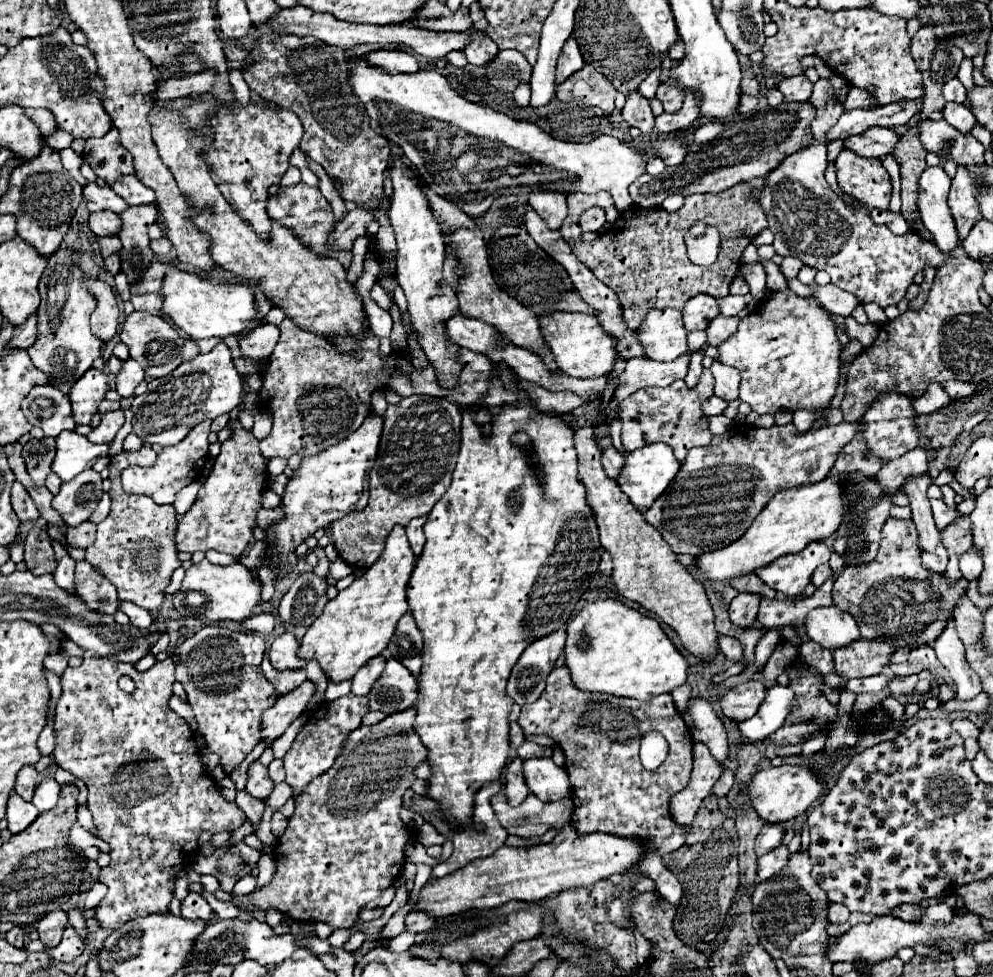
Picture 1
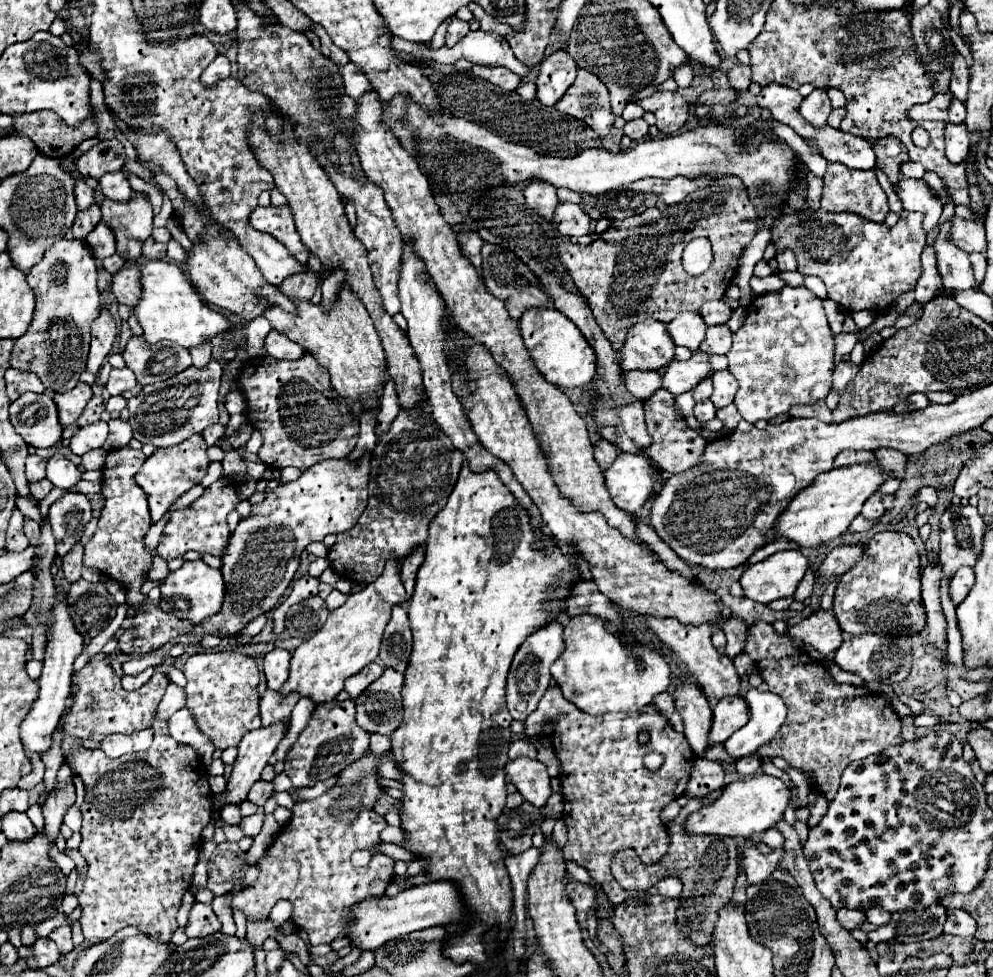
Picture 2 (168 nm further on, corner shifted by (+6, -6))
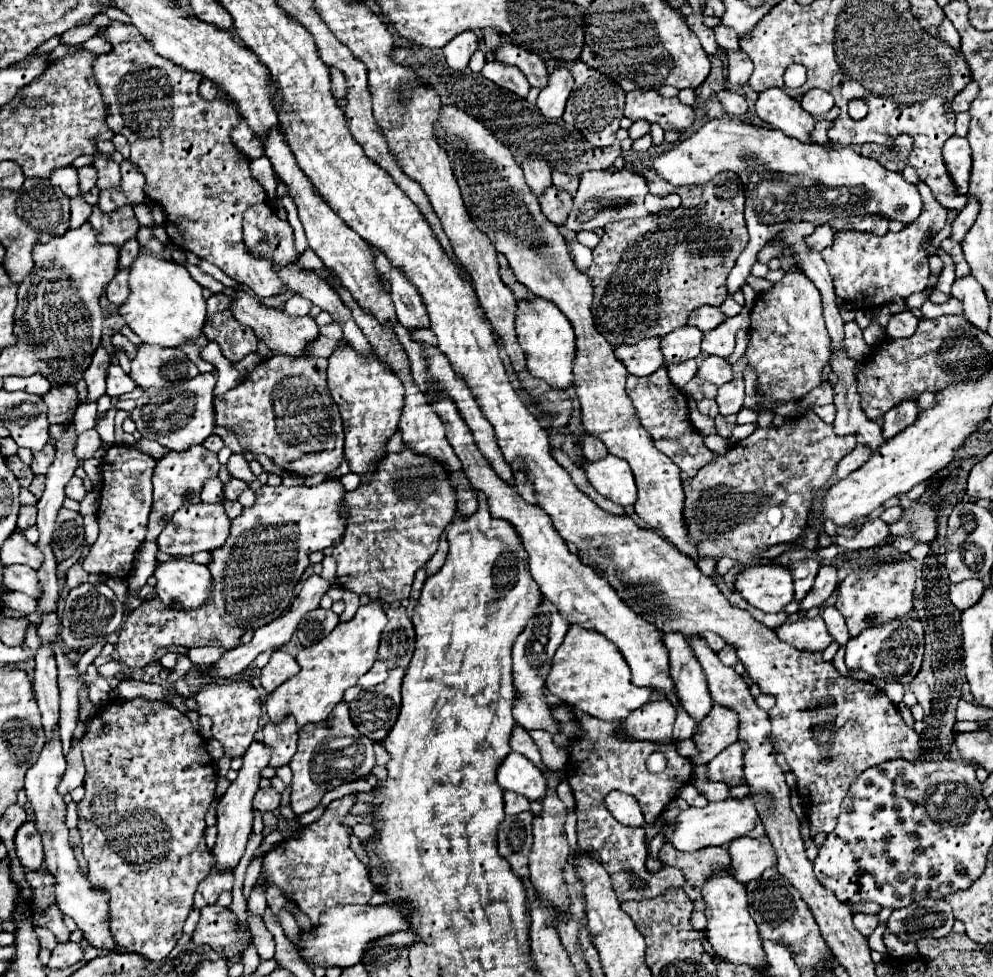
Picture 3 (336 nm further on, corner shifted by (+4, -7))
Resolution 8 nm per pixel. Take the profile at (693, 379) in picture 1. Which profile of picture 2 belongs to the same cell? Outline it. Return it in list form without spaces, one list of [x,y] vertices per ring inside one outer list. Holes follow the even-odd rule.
[[[710,399],[698,401],[698,403],[694,405],[694,417],[696,417],[700,423],[706,423],[706,421],[714,419],[714,417],[716,417],[716,409],[714,409],[712,401],[710,401]]]

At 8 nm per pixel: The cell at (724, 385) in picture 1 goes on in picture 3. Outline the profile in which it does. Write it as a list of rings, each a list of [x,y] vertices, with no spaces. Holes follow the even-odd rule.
[[[736,364],[734,366],[736,378],[732,382],[728,382],[726,386],[720,386],[718,388],[716,402],[718,402],[718,412],[722,416],[738,414],[742,410],[742,402],[744,402],[744,380],[742,380],[742,372],[744,372],[744,368]]]

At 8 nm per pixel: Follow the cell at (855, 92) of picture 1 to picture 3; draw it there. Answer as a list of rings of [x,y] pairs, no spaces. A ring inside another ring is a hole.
[[[816,122],[814,124],[814,128],[812,128],[812,132],[810,132],[810,138],[814,140],[814,142],[818,142],[818,144],[826,144],[826,142],[830,142],[828,140],[828,128],[830,128],[830,122]]]

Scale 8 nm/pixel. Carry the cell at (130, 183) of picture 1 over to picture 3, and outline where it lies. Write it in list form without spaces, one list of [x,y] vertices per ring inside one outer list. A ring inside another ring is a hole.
[[[94,154],[94,160],[92,160],[92,166],[98,170],[98,182],[96,186],[100,190],[106,190],[106,188],[112,188],[112,186],[118,186],[120,184],[120,168],[114,160],[106,160],[110,158],[108,154]]]

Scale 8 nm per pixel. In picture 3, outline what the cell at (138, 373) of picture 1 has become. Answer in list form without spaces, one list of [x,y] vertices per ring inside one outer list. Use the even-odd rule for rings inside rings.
[[[110,364],[108,372],[106,372],[106,394],[110,398],[118,398],[126,392],[132,392],[136,388],[134,380],[124,374],[124,370],[118,364]]]

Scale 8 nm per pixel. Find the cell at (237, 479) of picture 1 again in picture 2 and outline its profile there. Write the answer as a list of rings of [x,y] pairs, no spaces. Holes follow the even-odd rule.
[[[232,477],[218,479],[216,483],[206,487],[206,491],[190,507],[174,511],[170,515],[170,521],[166,523],[162,539],[156,547],[156,553],[164,561],[172,561],[176,557],[182,557],[186,551],[210,553],[210,555],[220,557],[230,541],[230,529],[228,529],[226,517],[230,511],[236,509],[238,503],[240,503],[240,499],[238,499],[238,491],[236,491],[236,481]]]

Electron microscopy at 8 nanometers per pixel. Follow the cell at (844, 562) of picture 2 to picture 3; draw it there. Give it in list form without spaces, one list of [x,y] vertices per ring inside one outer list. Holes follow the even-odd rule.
[[[822,566],[812,584],[812,590],[806,594],[804,600],[800,600],[800,608],[806,612],[814,606],[822,606],[834,592],[834,588],[836,588],[836,568]]]

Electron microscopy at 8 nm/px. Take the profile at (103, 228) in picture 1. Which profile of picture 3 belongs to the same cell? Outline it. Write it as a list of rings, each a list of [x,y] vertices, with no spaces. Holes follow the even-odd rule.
[[[82,198],[70,200],[70,228],[78,228],[84,222],[88,222],[88,216],[92,212],[92,206],[86,204]]]

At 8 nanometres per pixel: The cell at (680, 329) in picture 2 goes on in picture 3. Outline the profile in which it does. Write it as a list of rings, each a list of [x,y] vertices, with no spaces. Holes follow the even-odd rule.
[[[682,326],[660,338],[660,348],[666,364],[680,364],[690,358],[696,358],[702,352],[700,340],[702,340],[702,332],[692,326]]]

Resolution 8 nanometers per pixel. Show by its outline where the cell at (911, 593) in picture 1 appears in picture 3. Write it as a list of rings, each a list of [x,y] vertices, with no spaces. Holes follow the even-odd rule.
[[[910,560],[894,564],[878,564],[878,566],[860,566],[858,570],[852,570],[840,584],[836,598],[836,610],[844,616],[850,636],[854,638],[870,626],[878,626],[894,618],[908,616],[912,612],[914,580],[916,580],[916,570]]]

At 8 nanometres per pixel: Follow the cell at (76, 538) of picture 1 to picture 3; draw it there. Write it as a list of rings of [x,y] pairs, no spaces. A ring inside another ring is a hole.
[[[76,562],[76,564],[66,572],[66,584],[68,584],[68,588],[76,588],[76,586],[80,586],[80,584],[84,584],[84,582],[88,582],[88,574],[84,572],[82,564]]]

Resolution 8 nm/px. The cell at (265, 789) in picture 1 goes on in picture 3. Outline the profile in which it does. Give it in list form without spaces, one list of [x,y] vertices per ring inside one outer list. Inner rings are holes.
[[[268,786],[268,788],[260,788],[254,796],[254,808],[260,812],[268,812],[268,810],[276,810],[280,806],[280,794]]]

